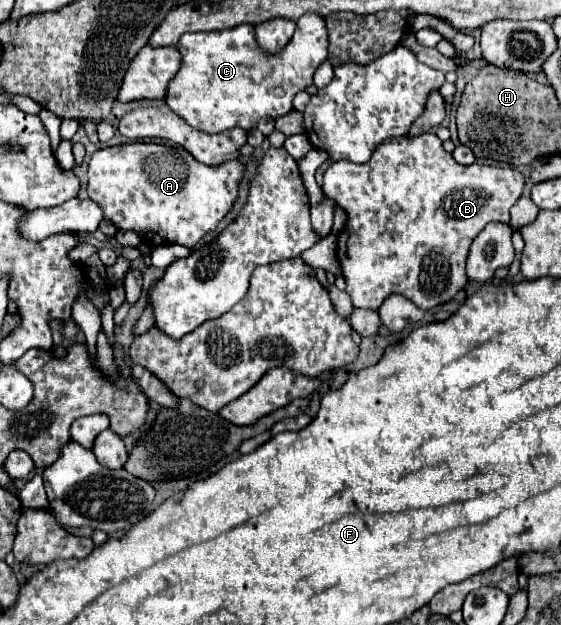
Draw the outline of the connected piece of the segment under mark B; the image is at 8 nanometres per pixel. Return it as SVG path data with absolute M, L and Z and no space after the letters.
M435 133L387 139L363 165L349 161L331 163L323 175L323 193L347 213L345 233L341 231L339 235L337 257L347 283L345 291L353 305L375 311L391 293L405 295L421 309L433 309L451 301L467 283L465 261L471 241L489 221L509 223L509 209L521 197L523 185L523 175L509 166L478 162L459 165L451 153L441 147L441 139Z

